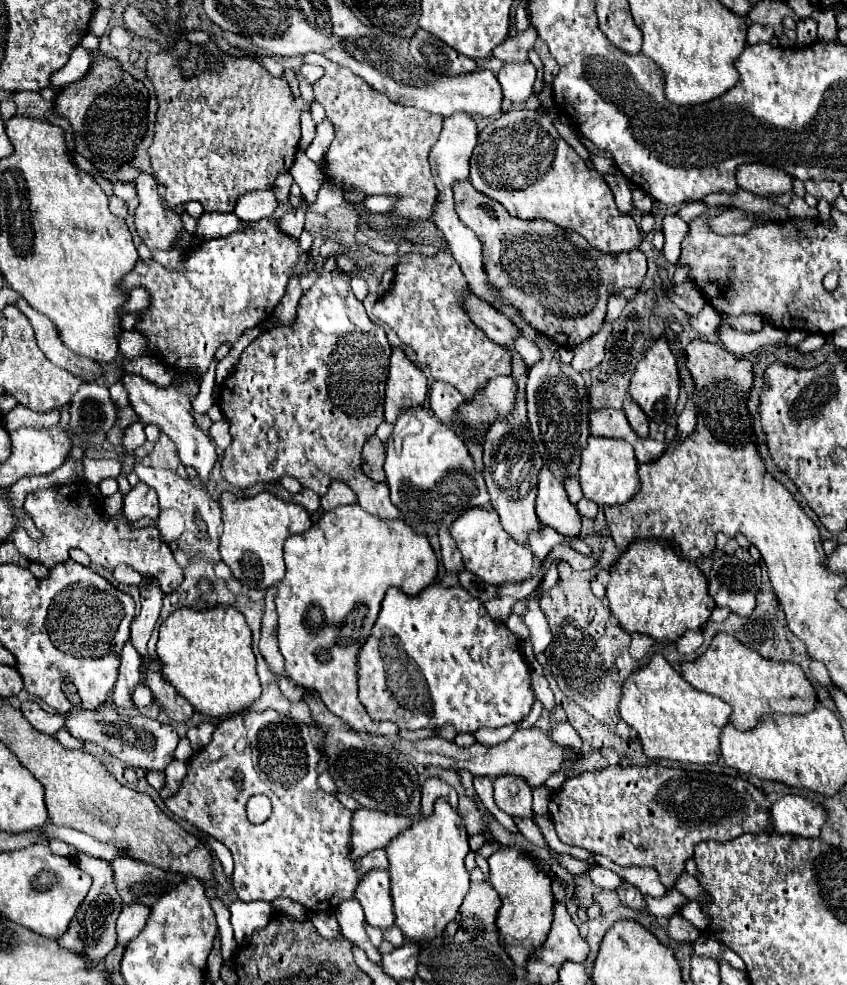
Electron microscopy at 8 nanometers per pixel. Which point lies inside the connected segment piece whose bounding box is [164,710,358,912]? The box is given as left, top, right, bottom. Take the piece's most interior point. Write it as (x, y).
(301, 852)

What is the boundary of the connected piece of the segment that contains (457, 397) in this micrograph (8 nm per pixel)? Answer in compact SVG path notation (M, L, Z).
M444 382L432 384L428 394L428 404L436 414L436 418L444 420L444 424L452 424L452 416L462 402L466 402L466 398L456 388L450 388L450 384L444 384Z

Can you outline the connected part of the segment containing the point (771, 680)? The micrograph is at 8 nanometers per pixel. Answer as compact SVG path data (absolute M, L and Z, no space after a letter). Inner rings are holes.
M724 632L714 636L710 648L698 660L684 662L680 672L696 690L728 702L732 706L732 726L742 732L756 728L762 714L808 714L818 704L818 694L798 664L762 658Z

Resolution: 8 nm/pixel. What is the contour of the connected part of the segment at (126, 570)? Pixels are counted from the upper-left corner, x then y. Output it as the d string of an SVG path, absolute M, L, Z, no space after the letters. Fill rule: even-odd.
M124 564L118 565L113 570L113 576L119 583L128 584L128 586L138 586L140 584L140 574L134 570L131 566Z

